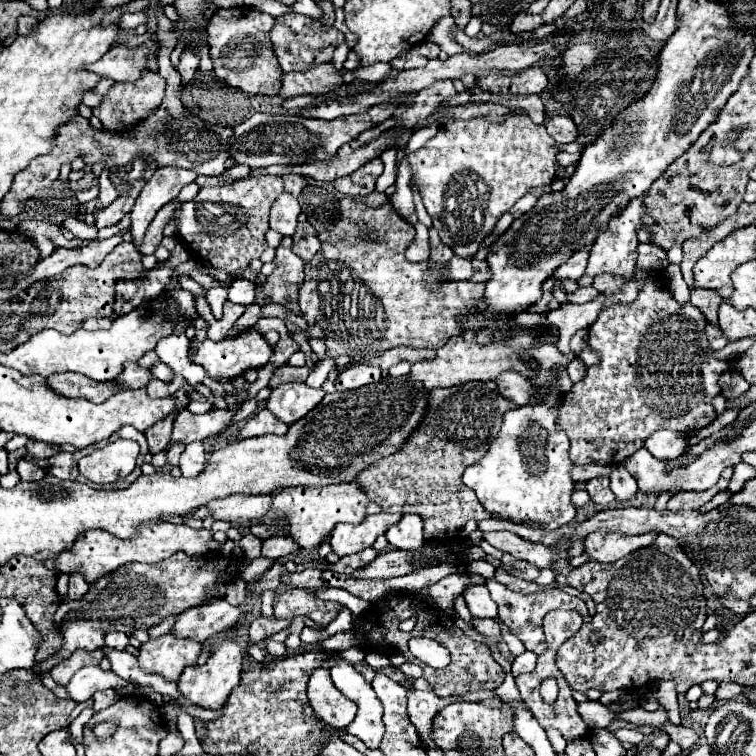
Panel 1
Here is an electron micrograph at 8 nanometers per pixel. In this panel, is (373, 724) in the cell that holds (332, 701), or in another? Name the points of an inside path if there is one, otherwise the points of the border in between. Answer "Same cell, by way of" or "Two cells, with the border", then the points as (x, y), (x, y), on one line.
Two cells, with the border (330, 669), (333, 683), (339, 689), (340, 694), (354, 701), (358, 707), (352, 723), (343, 731)

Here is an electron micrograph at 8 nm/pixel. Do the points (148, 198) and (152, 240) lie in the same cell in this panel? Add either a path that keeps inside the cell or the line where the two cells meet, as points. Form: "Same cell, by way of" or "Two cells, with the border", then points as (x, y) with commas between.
Two cells, with the border (138, 248), (142, 246), (145, 231), (147, 227), (150, 227), (155, 215), (167, 203), (176, 201)

